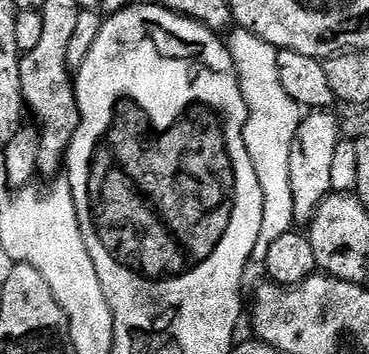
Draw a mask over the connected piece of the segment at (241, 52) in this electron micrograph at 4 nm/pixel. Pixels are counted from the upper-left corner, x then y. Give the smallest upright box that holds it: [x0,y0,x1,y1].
[226,26,304,264]

